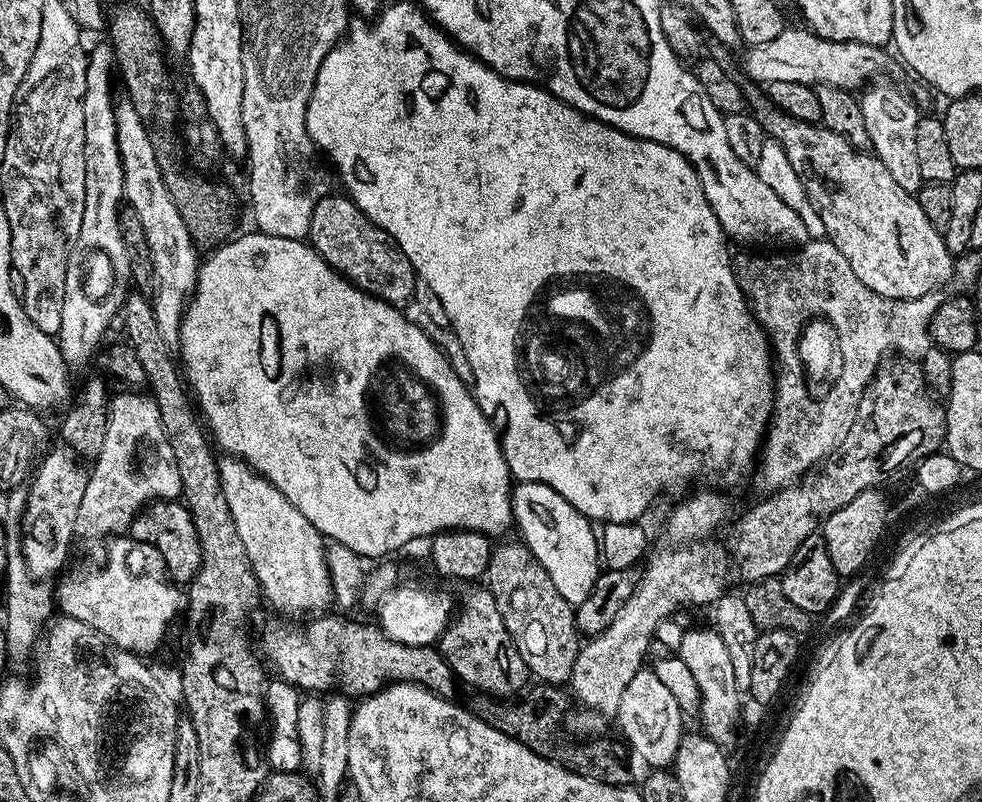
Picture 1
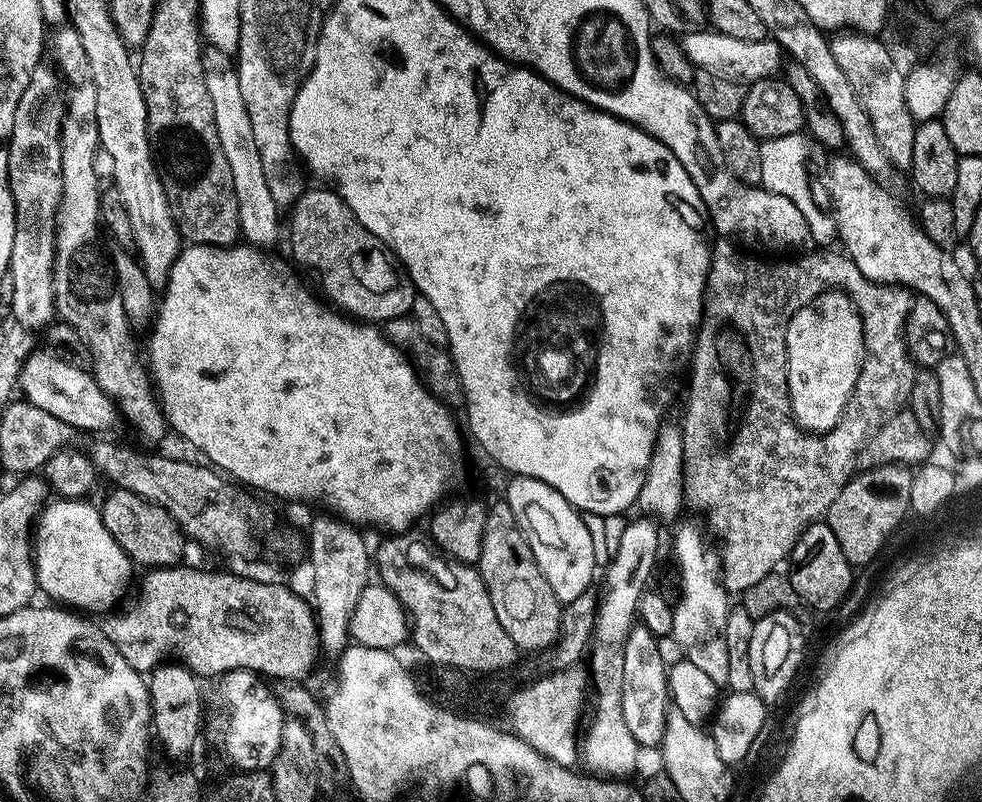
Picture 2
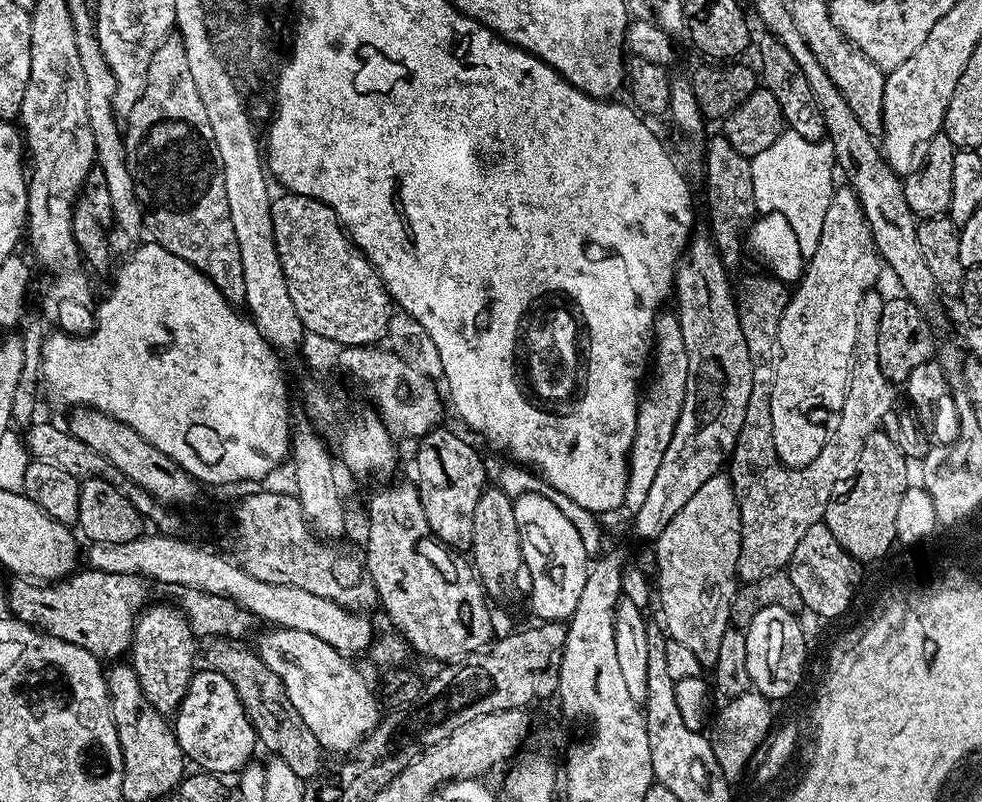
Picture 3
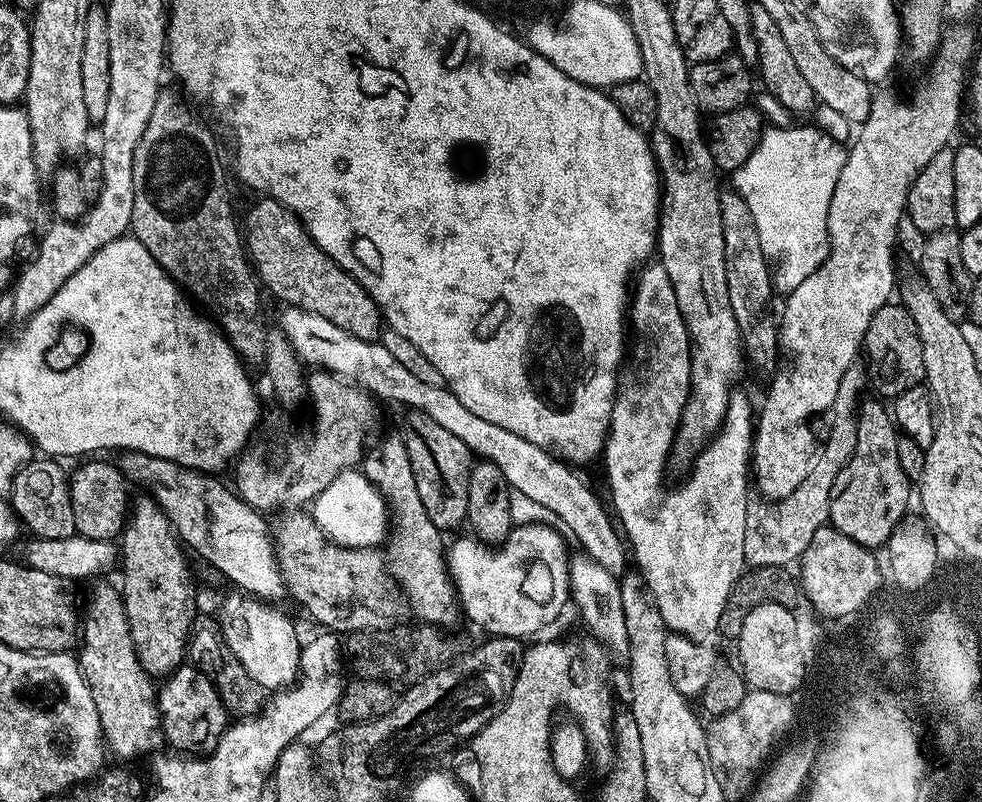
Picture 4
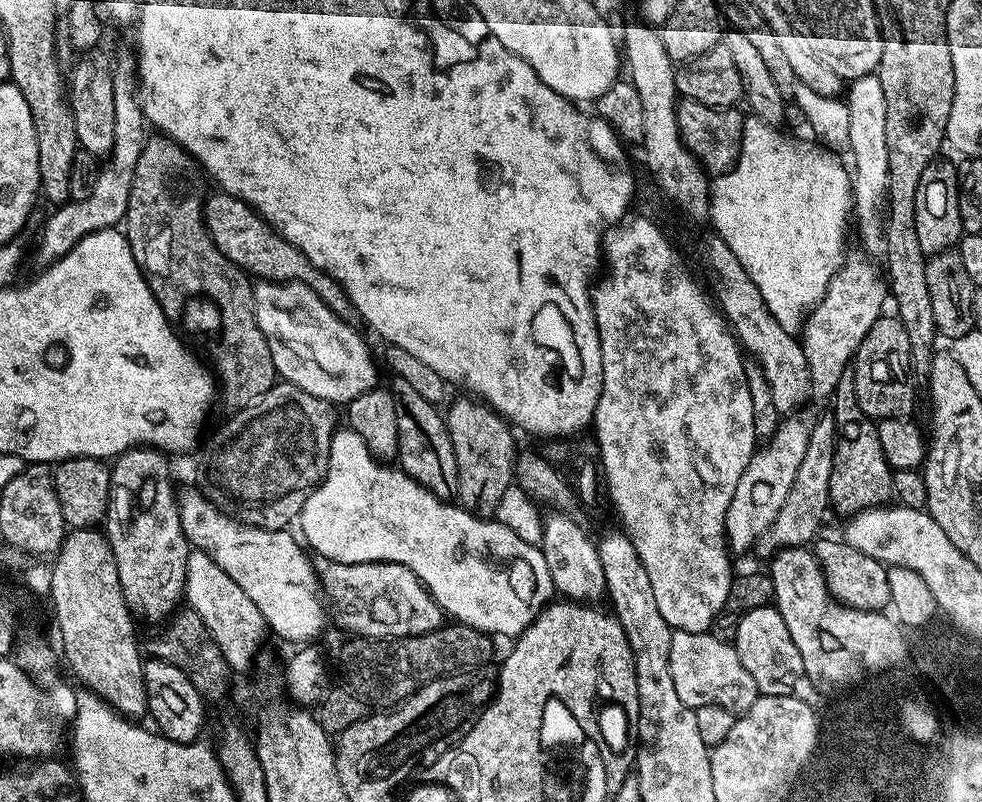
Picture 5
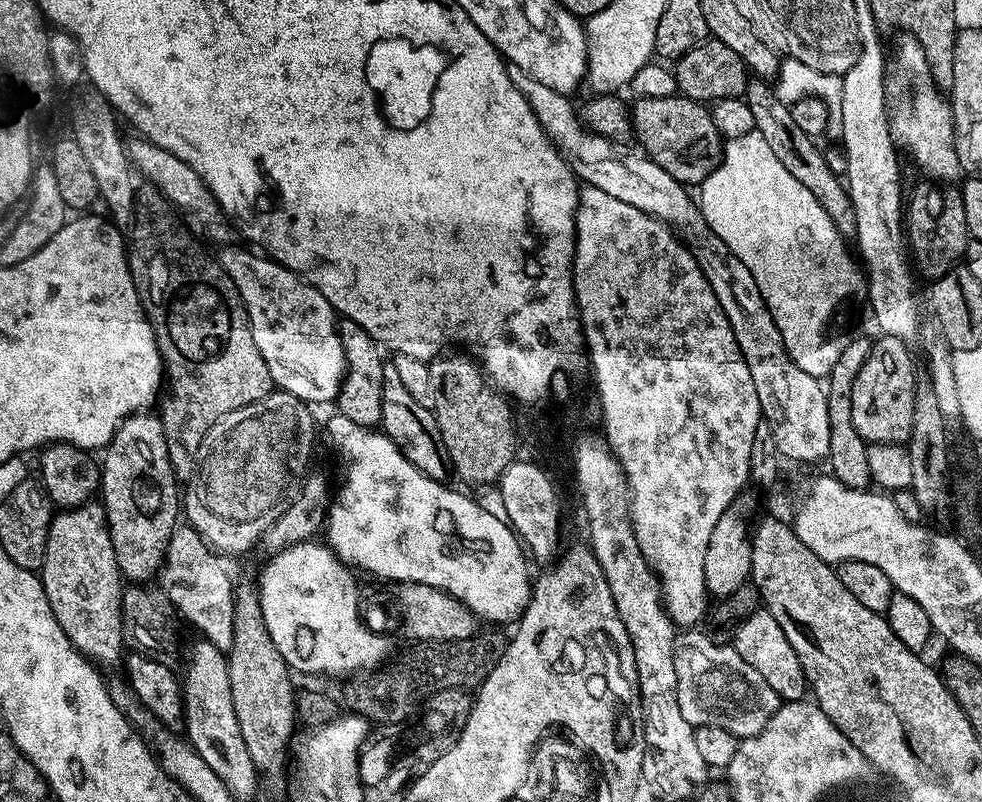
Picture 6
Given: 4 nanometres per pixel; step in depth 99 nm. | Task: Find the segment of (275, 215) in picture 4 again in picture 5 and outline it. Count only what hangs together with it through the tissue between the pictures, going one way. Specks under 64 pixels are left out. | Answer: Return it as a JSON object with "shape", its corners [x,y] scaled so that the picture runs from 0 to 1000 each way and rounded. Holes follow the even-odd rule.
{"shape":[[[220,237],[217,244],[215,241],[208,251],[208,276],[218,307],[222,307],[224,315],[234,322],[234,327],[253,340],[254,345],[265,349],[305,350],[316,362],[320,362],[340,392],[349,397],[359,393],[359,382],[345,352],[321,334],[305,309],[300,309],[287,291],[267,273],[256,254],[252,254],[244,246],[231,243],[224,237]]]}

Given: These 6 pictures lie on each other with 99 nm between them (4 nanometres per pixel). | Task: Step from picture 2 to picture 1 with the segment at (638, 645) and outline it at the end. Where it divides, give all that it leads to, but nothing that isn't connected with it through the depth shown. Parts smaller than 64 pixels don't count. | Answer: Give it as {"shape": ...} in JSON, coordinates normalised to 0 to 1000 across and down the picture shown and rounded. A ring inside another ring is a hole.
{"shape":[[[653,832],[646,845],[642,845],[642,855],[633,864],[633,875],[629,880],[626,897],[631,898],[631,908],[638,931],[664,953],[665,959],[676,960],[687,949],[692,923],[699,915],[699,894],[690,880],[690,870],[682,865],[682,860],[670,847],[670,840],[663,832]]]}

